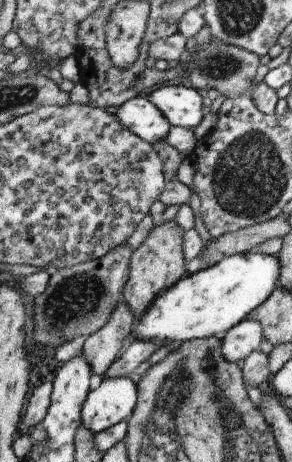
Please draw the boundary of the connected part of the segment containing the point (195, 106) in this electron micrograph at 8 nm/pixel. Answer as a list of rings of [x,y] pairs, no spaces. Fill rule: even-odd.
[[[160,85],[146,98],[163,114],[170,126],[193,129],[206,112],[197,89],[182,85]]]

